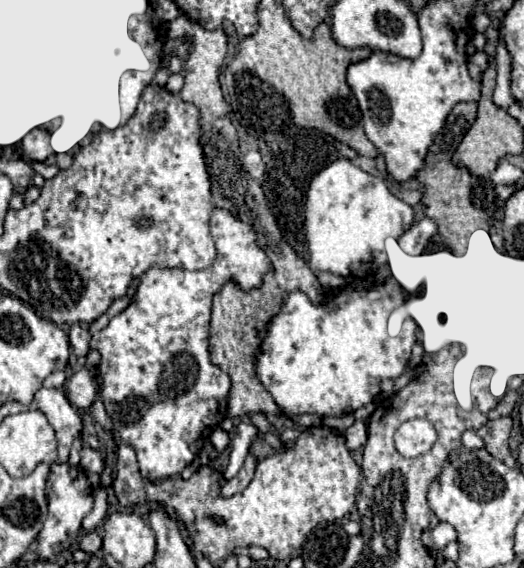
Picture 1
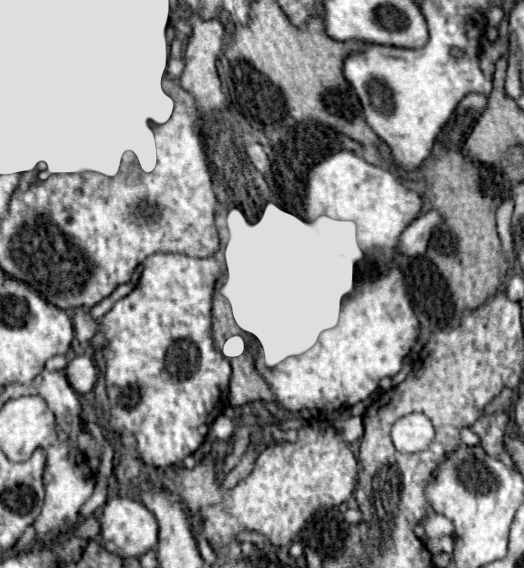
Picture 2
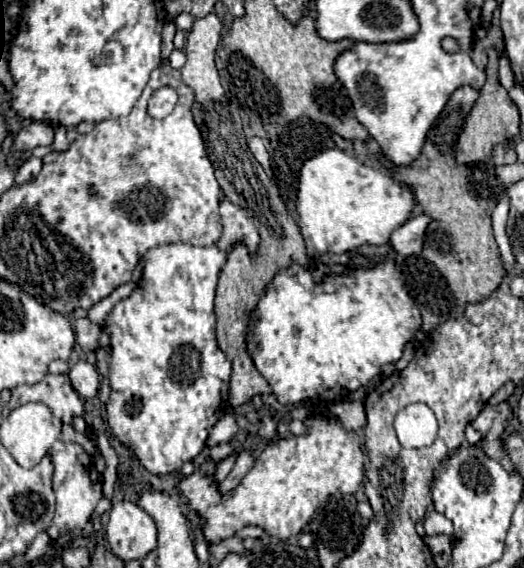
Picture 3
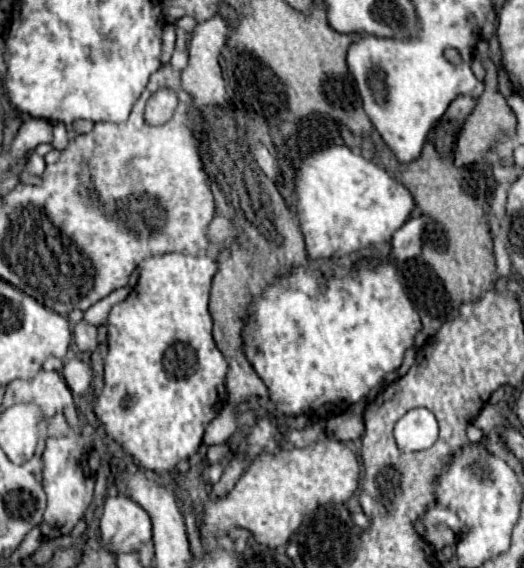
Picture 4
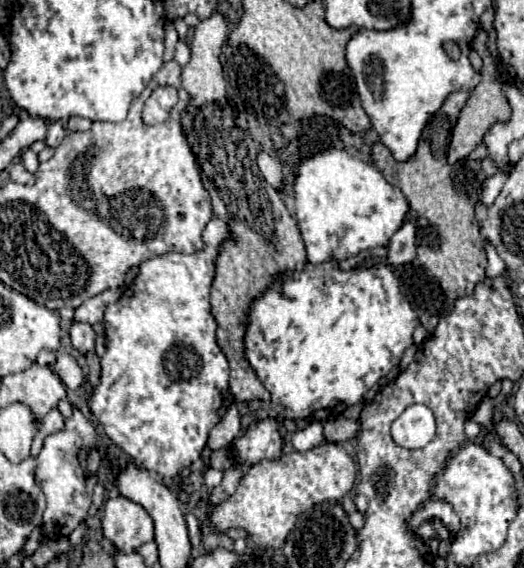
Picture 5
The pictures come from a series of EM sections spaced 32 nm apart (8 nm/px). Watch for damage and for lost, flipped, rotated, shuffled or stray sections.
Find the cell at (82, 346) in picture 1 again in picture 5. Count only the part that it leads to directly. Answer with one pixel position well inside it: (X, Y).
(83, 335)

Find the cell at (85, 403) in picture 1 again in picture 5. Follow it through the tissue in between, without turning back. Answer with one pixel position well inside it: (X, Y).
(67, 367)

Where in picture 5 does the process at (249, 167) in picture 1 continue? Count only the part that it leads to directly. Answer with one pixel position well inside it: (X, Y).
(273, 172)

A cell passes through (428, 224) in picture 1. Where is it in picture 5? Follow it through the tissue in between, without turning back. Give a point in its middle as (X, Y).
(403, 245)

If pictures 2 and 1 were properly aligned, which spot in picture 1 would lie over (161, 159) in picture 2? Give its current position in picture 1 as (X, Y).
(159, 170)

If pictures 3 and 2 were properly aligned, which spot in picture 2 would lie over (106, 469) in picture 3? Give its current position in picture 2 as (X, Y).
(100, 463)

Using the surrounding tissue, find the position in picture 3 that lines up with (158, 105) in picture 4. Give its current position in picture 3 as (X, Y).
(159, 99)

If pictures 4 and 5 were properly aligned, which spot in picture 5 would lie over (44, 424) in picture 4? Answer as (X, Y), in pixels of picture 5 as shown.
(40, 422)

